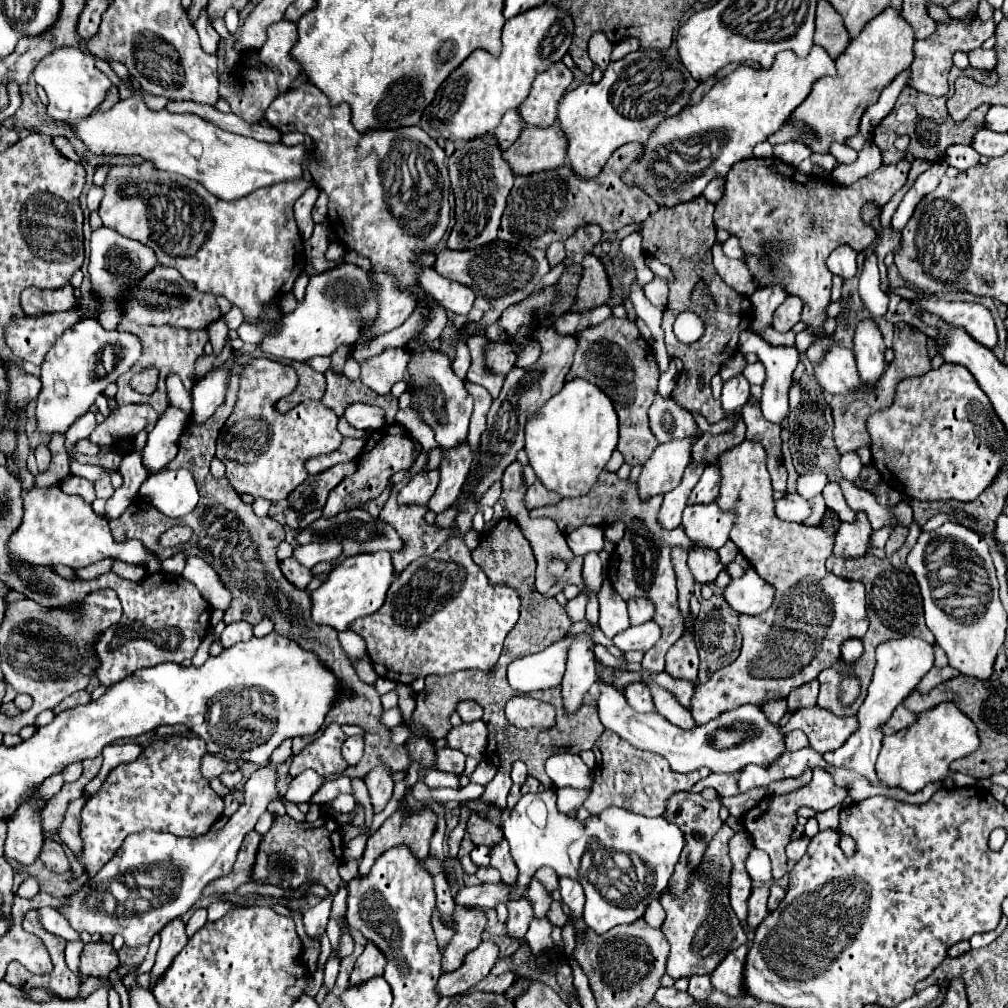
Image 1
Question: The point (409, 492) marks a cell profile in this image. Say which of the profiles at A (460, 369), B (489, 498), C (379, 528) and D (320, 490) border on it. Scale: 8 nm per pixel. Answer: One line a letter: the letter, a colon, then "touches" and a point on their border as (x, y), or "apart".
A: apart
B: apart
C: apart
D: apart

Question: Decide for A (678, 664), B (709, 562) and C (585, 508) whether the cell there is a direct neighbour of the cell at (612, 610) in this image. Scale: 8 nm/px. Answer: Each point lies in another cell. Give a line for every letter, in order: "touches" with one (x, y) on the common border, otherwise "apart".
A: apart
B: apart
C: touches (614, 588)

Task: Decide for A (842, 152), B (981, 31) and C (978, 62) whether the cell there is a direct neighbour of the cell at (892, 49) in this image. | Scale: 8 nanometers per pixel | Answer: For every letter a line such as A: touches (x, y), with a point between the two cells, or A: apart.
A: touches (835, 142)
B: touches (914, 54)
C: apart

